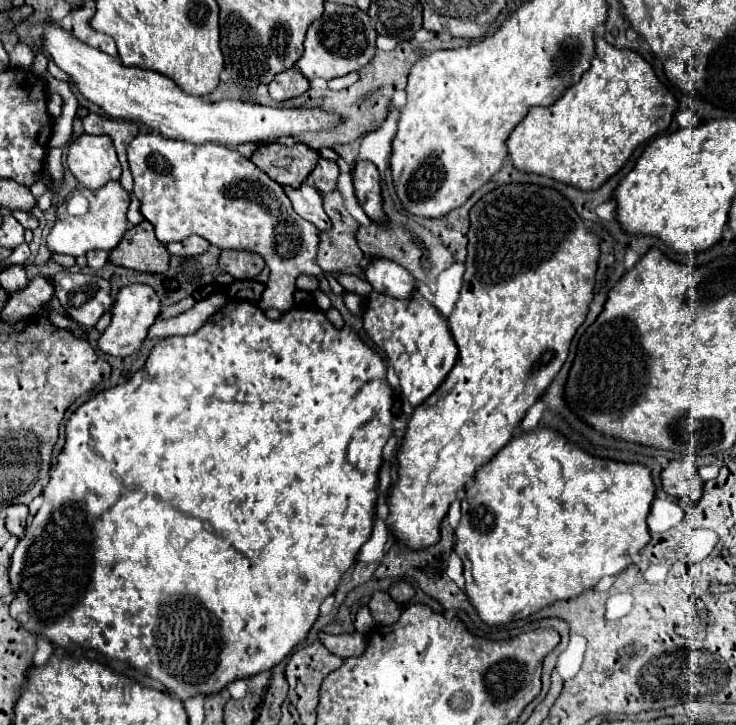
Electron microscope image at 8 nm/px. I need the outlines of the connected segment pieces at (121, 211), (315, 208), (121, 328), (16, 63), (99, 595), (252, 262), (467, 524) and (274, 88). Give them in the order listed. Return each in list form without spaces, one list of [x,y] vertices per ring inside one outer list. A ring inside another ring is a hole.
[[[108,181],[108,185],[104,185],[96,191],[80,189],[80,193],[90,201],[88,213],[82,217],[74,217],[66,211],[66,203],[60,203],[56,209],[56,223],[46,241],[48,249],[52,253],[64,253],[64,255],[74,255],[74,257],[86,255],[92,249],[112,251],[128,229],[126,211],[130,205],[130,193],[120,185],[120,181]]]
[[[304,181],[300,187],[284,187],[284,191],[286,191],[288,199],[292,201],[294,211],[296,211],[302,219],[306,219],[306,221],[310,221],[312,225],[316,225],[318,231],[328,229],[330,221],[328,221],[328,215],[324,213],[322,197],[320,197],[320,193],[318,193],[312,185],[308,185],[308,183]]]
[[[126,285],[120,289],[120,293],[116,295],[114,301],[114,309],[112,309],[112,323],[110,327],[102,333],[98,347],[104,353],[116,355],[116,357],[128,357],[132,353],[136,353],[142,345],[142,341],[148,335],[150,325],[156,321],[156,317],[160,315],[160,297],[156,295],[156,291],[148,285]]]
[[[18,43],[18,45],[10,51],[10,67],[12,67],[12,69],[16,69],[16,67],[20,67],[20,69],[30,69],[32,61],[34,61],[34,53],[32,53],[32,49],[30,49],[28,45],[24,45],[24,43]]]
[[[230,301],[228,305],[224,305],[224,309],[220,309],[208,323],[204,323],[196,333],[192,335],[184,335],[184,337],[168,337],[162,339],[152,351],[150,357],[146,361],[146,365],[134,373],[134,377],[122,385],[116,385],[112,389],[106,389],[94,397],[90,397],[84,405],[80,405],[68,425],[66,425],[66,445],[62,449],[62,453],[58,455],[58,465],[52,473],[52,479],[48,481],[48,485],[44,487],[44,503],[40,507],[40,511],[34,515],[32,525],[26,529],[24,537],[18,541],[12,557],[10,557],[10,583],[14,589],[14,601],[10,603],[10,615],[30,633],[34,635],[44,635],[50,643],[54,643],[56,647],[66,649],[70,643],[80,645],[80,647],[88,647],[94,649],[110,659],[118,659],[128,663],[130,667],[148,673],[148,677],[160,681],[172,695],[176,695],[180,701],[194,697],[194,695],[216,695],[220,693],[228,683],[236,681],[236,679],[248,679],[252,675],[258,675],[262,671],[272,669],[274,665],[278,665],[286,655],[292,653],[292,649],[302,643],[308,635],[308,631],[312,629],[312,625],[316,623],[320,611],[320,603],[322,599],[326,599],[328,595],[332,595],[344,575],[346,569],[350,569],[356,561],[356,553],[358,549],[368,541],[370,533],[372,533],[372,525],[374,525],[374,507],[376,507],[376,481],[378,481],[378,469],[382,465],[382,449],[386,445],[386,441],[390,439],[390,435],[394,433],[392,429],[392,399],[394,399],[394,391],[392,387],[386,383],[386,367],[380,359],[380,355],[376,351],[372,351],[368,345],[364,345],[358,335],[354,335],[348,327],[344,327],[342,331],[334,329],[324,313],[320,309],[312,309],[312,307],[302,307],[302,309],[292,309],[286,315],[282,315],[278,321],[272,321],[264,315],[264,311],[258,305],[250,305],[246,301]],[[206,523],[216,531],[210,533],[206,529]]]
[[[222,251],[220,269],[234,279],[254,279],[264,269],[264,259],[250,251]]]
[[[538,427],[532,433],[522,433],[520,437],[514,437],[488,465],[478,469],[476,481],[466,491],[466,499],[462,501],[460,525],[454,531],[454,537],[456,537],[454,551],[462,559],[462,565],[464,565],[464,579],[466,579],[464,593],[468,595],[468,599],[470,599],[472,607],[476,609],[478,617],[486,625],[506,625],[514,619],[526,619],[528,615],[544,609],[546,605],[578,597],[586,589],[592,589],[604,575],[616,575],[616,573],[624,571],[634,561],[634,557],[640,553],[640,549],[650,541],[646,517],[650,513],[652,499],[654,499],[654,483],[652,483],[648,467],[594,459],[592,455],[584,453],[576,445],[570,445],[562,435],[558,435],[550,429],[540,429]]]
[[[292,67],[288,71],[282,71],[280,75],[274,77],[274,81],[268,85],[270,97],[274,101],[286,101],[292,97],[298,97],[310,89],[308,79],[300,73],[300,69]]]

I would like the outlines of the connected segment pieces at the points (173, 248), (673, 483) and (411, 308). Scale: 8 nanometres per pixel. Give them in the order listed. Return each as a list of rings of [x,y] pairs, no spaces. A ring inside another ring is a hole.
[[[190,235],[188,239],[182,239],[180,243],[170,243],[170,245],[168,245],[168,251],[174,253],[174,255],[192,257],[192,255],[204,253],[208,247],[210,247],[210,243],[208,243],[204,237],[200,237],[200,235]]]
[[[690,457],[670,461],[668,469],[662,471],[660,479],[662,479],[662,489],[672,497],[684,497],[692,505],[698,503],[698,499],[702,497],[704,483],[700,481],[698,471],[692,465]]]
[[[414,291],[414,297],[406,301],[384,293],[370,293],[364,301],[362,319],[366,335],[386,353],[388,363],[398,373],[402,395],[410,401],[412,407],[428,399],[456,363],[458,349],[452,341],[446,317],[440,315],[436,307],[418,291]]]

